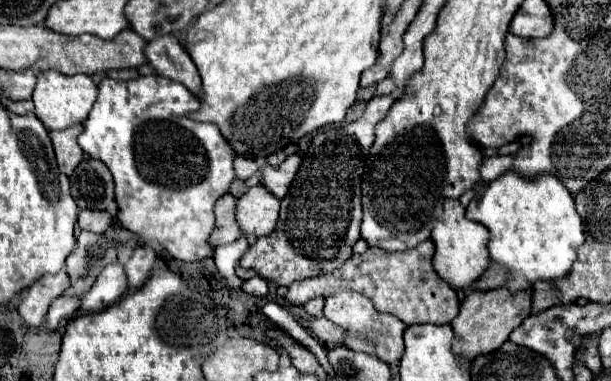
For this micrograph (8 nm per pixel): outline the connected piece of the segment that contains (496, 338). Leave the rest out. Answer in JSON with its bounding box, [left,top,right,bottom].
[451,287,531,361]

